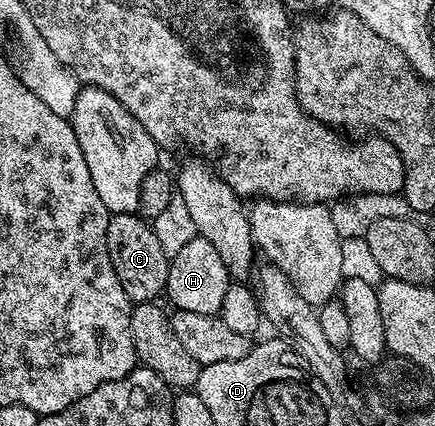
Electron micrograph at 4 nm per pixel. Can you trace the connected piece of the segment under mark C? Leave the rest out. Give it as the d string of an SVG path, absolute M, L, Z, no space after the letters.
M139 213L111 215L106 228L106 244L118 284L122 284L122 292L126 292L133 304L156 302L159 294L161 297L167 291L170 258L162 252L162 244L158 244L158 236L154 236L149 219L140 217Z

